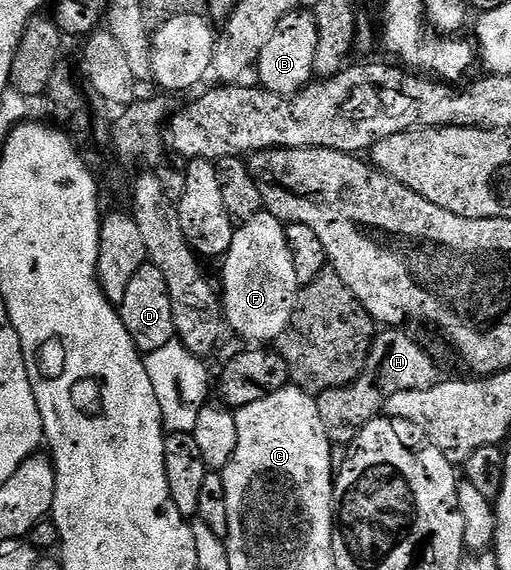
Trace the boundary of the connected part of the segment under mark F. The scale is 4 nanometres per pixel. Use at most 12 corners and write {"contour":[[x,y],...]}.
{"contour":[[239,225],[223,257],[223,319],[277,341],[300,287],[285,225]]}

